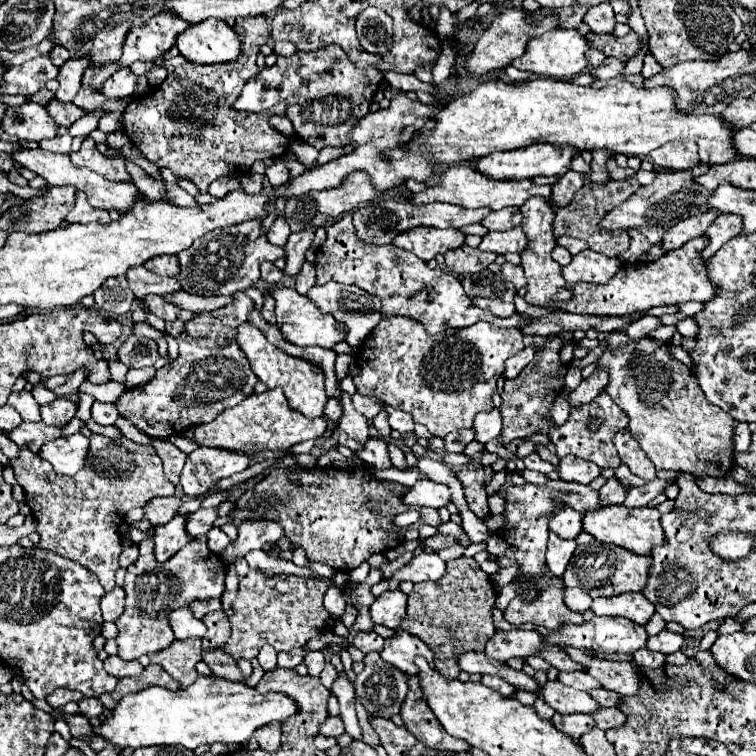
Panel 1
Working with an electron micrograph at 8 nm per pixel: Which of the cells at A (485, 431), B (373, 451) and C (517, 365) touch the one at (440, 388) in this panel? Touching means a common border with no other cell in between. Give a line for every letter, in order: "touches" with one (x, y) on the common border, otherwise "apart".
A: touches (479, 413)
B: apart
C: touches (509, 359)

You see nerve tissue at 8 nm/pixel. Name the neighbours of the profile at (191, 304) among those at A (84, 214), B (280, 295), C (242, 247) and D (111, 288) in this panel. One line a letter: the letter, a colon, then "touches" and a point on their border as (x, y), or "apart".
A: apart
B: apart
C: touches (206, 295)
D: apart

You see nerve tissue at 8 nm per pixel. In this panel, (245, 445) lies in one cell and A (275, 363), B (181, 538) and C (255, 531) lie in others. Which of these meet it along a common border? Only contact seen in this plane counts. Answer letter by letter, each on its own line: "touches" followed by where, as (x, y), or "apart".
A: touches (291, 406)
B: apart
C: apart

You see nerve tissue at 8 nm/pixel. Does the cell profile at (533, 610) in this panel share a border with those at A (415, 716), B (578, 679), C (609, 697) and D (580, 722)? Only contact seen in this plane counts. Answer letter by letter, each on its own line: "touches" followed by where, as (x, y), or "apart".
A: apart
B: apart
C: apart
D: apart

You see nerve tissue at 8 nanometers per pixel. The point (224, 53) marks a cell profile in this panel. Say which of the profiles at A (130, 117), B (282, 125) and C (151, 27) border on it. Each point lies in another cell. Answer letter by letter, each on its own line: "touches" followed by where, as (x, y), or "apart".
A: touches (223, 63)
B: apart
C: touches (181, 33)

